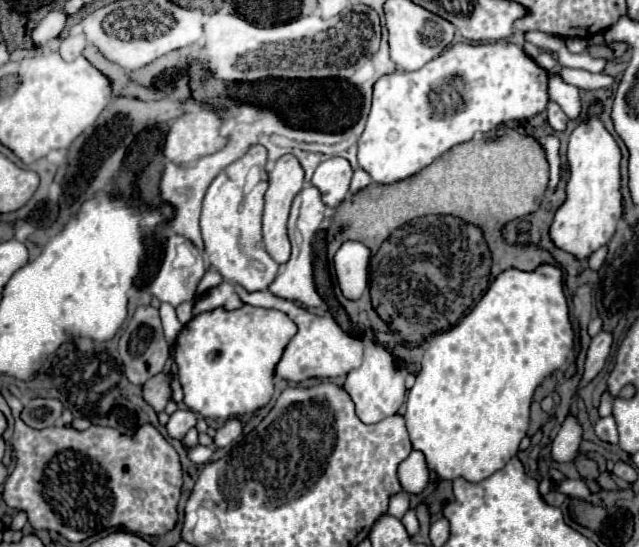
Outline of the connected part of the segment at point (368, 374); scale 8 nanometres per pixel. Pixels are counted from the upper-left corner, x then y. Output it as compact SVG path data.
M369 341L365 345L365 357L363 357L363 363L359 369L353 369L347 379L345 379L345 385L343 389L347 391L347 395L351 397L351 401L355 403L355 413L357 417L365 423L365 425L373 425L373 423L379 423L383 421L385 417L391 417L399 411L399 407L403 405L405 401L405 371L401 369L395 369L395 363L393 363L393 357L391 353L381 347L381 345L375 345L373 341Z

